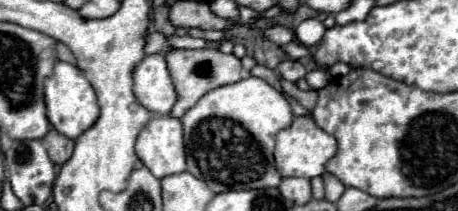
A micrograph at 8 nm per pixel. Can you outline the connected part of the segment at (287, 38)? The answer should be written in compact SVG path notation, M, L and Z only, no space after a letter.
M274 24L274 26L270 26L268 30L266 30L266 38L270 38L272 42L276 42L276 44L280 44L280 46L286 46L286 44L290 44L290 42L294 42L294 32L290 30L290 28L286 28L286 26L280 26L280 24Z

